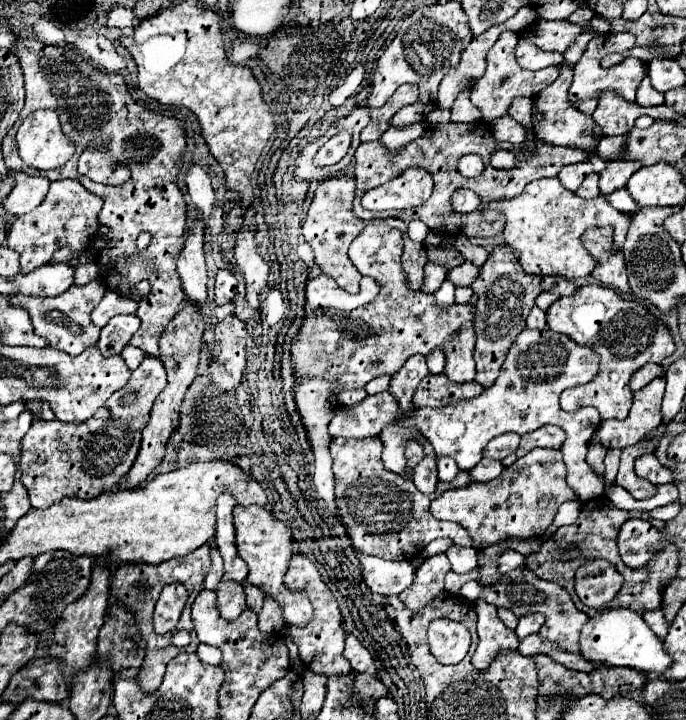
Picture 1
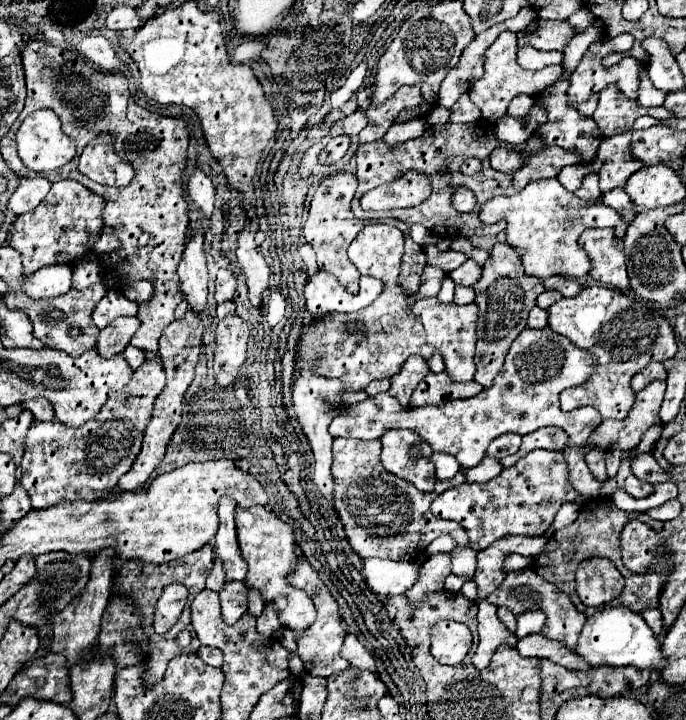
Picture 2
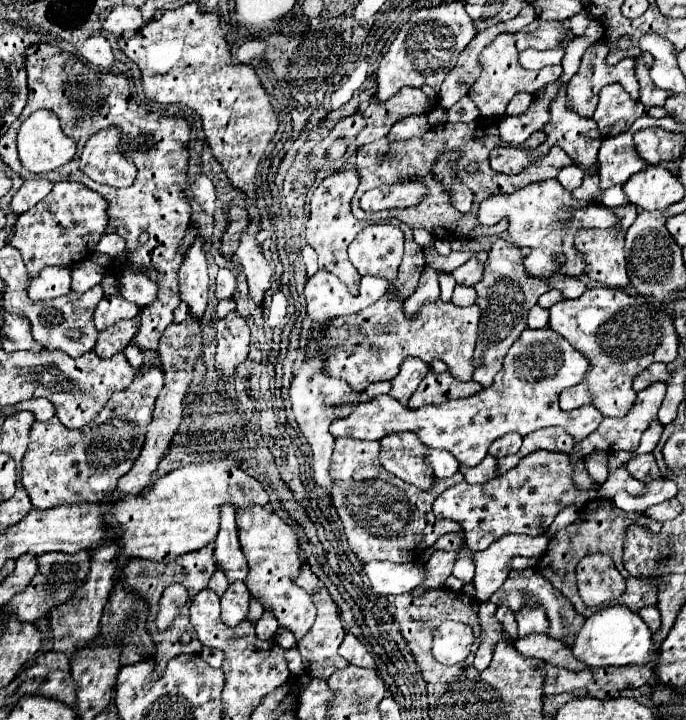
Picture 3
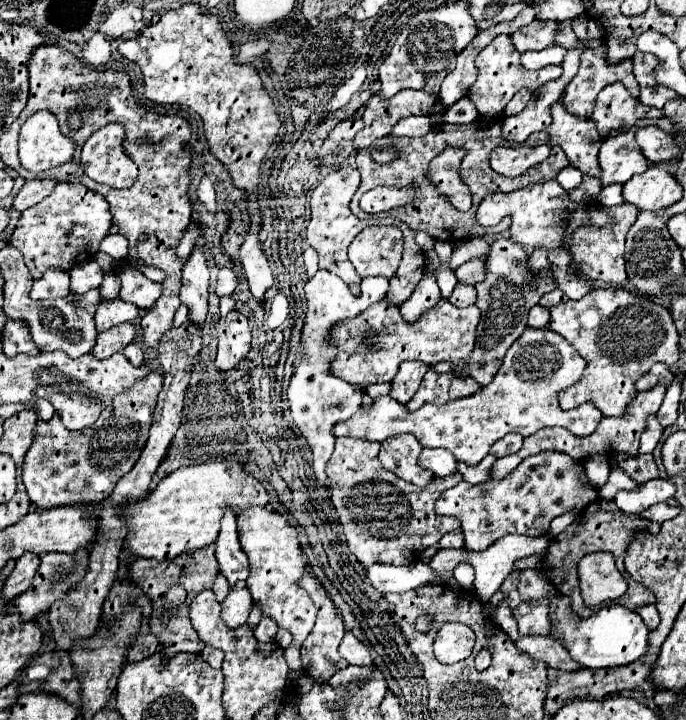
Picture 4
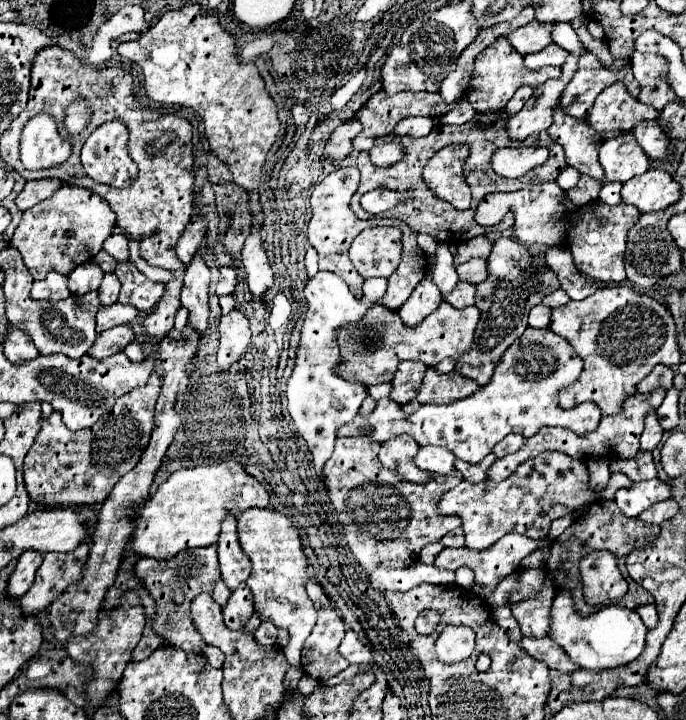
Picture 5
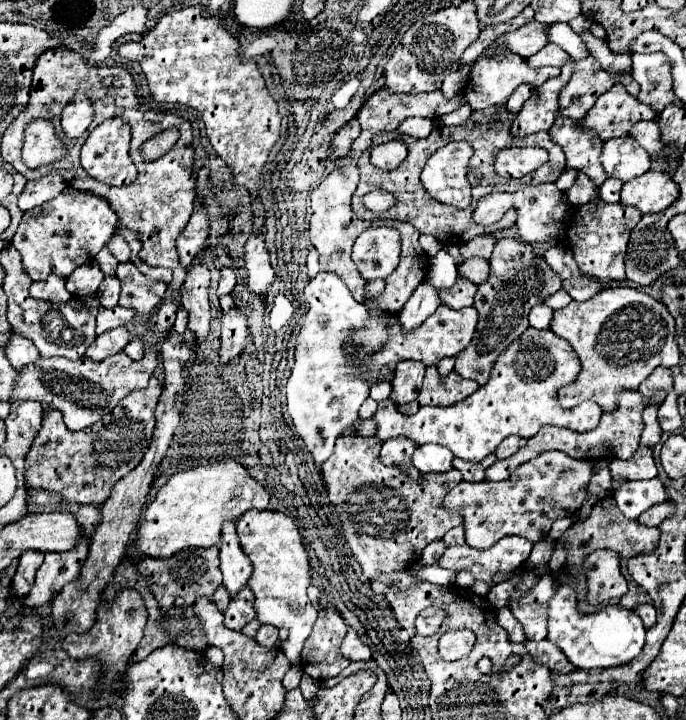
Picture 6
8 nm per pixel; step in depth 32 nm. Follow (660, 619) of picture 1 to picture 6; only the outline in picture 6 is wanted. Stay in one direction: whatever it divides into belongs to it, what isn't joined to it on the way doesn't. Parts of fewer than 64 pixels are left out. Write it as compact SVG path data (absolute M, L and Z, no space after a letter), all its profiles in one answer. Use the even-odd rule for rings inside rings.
M648 604L648 606L636 606L634 610L642 618L642 622L644 622L646 628L652 628L656 624L656 608L652 604Z

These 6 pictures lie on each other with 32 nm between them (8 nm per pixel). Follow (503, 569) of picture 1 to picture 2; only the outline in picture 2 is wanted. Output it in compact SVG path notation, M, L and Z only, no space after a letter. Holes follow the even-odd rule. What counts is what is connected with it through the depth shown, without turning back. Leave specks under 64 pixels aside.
M508 554L508 556L504 558L504 572L528 568L530 564L532 564L532 558L524 558L524 556L520 556L520 554Z

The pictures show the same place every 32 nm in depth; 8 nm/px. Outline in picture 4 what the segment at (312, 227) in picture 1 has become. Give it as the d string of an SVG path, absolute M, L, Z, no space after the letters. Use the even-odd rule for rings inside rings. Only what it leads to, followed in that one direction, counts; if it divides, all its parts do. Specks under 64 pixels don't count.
M340 168L332 174L328 174L312 192L312 198L310 198L310 208L312 208L312 218L308 222L308 228L306 228L306 240L308 244L318 252L320 256L320 268L322 270L328 270L336 276L340 276L352 294L360 296L360 274L356 272L356 268L352 266L352 262L348 260L348 246L350 242L356 238L356 234L366 228L368 224L374 224L374 222L364 222L364 220L358 220L352 212L350 212L350 200L356 192L360 184L360 174L356 168Z

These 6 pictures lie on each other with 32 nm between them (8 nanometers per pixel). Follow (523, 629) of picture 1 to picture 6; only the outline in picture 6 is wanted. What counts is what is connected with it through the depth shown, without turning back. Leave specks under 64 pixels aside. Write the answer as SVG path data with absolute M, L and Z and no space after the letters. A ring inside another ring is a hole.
M544 574L536 588L532 588L524 598L510 602L510 610L514 618L522 624L528 640L546 638L546 622L548 622L548 600L554 596L554 580L550 574Z

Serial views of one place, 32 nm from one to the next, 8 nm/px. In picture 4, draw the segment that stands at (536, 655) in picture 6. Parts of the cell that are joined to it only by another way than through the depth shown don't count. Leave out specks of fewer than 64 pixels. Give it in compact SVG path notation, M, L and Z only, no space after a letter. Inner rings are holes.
M524 636L516 642L516 648L536 660L544 660L552 668L570 672L582 668L572 660L572 656L568 656L566 648L552 636Z

